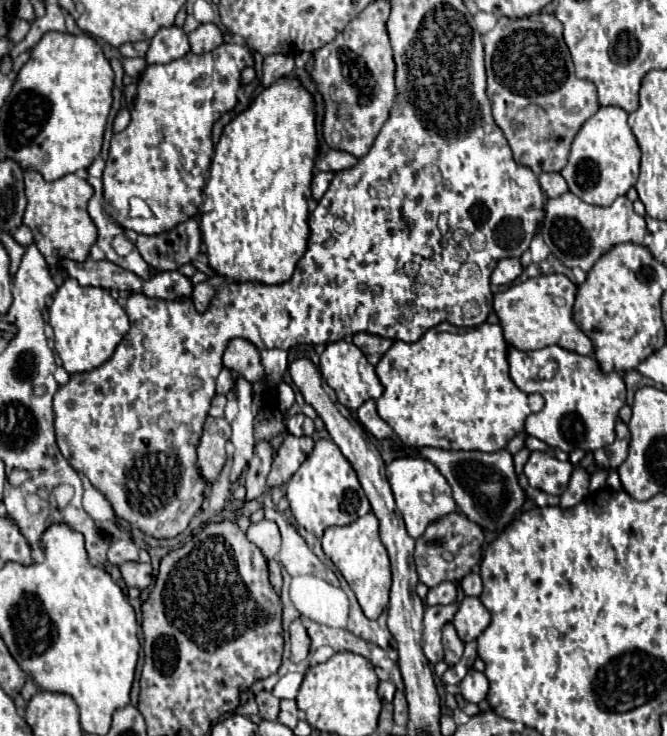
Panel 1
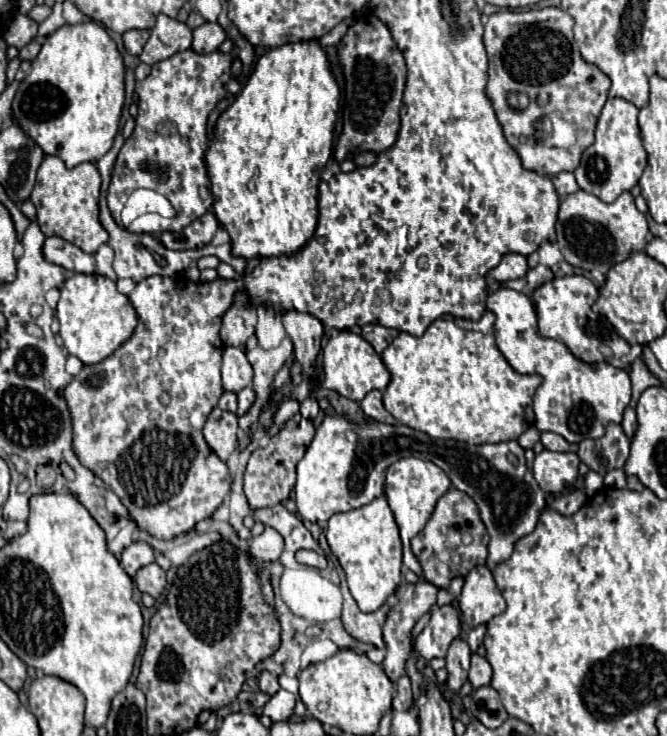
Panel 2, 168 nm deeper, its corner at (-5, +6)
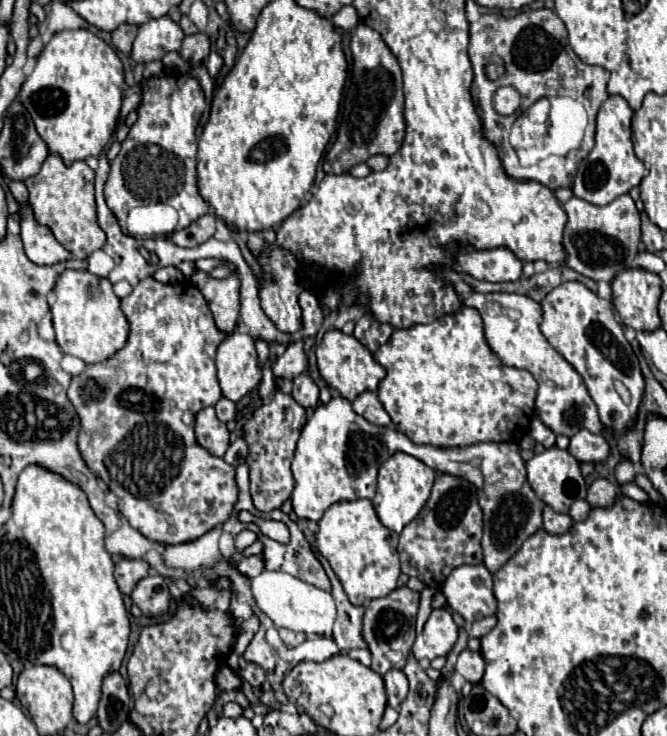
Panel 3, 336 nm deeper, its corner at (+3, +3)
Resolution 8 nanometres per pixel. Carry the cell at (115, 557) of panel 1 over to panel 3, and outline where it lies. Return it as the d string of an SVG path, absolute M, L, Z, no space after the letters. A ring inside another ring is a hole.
M120 559L114 569L114 579L124 595L130 595L134 585L146 577L150 571L150 565L144 559Z

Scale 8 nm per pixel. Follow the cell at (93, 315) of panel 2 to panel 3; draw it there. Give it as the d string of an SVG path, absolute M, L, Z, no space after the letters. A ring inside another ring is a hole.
M66 269L56 281L54 295L56 303L50 309L56 343L60 345L62 353L74 355L84 363L100 363L124 347L128 339L128 321L108 279L96 277L88 271Z

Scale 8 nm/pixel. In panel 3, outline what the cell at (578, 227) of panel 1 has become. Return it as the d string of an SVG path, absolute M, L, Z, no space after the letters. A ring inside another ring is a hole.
M620 195L604 207L572 197L562 207L568 215L562 247L566 251L566 265L570 269L594 281L612 281L616 273L630 267L640 251L640 213L636 211L630 195Z

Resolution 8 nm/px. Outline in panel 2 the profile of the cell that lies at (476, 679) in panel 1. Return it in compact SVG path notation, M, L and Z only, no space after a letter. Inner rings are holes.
M472 654L472 664L470 664L470 676L468 676L470 684L474 688L480 688L480 686L486 686L490 684L492 680L492 668L488 664L486 658L482 658L480 654Z

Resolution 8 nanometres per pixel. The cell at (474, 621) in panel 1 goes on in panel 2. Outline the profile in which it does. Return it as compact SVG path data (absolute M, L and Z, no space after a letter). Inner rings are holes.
M478 566L464 576L458 606L462 610L464 622L470 628L486 624L490 618L504 612L504 596L492 578L492 572L486 566Z

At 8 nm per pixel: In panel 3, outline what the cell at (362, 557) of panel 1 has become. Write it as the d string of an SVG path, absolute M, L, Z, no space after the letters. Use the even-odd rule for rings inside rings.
M370 499L334 503L318 525L320 531L316 533L316 547L322 557L328 559L352 603L366 605L370 599L378 599L394 591L400 575L396 553L398 535L380 523Z

